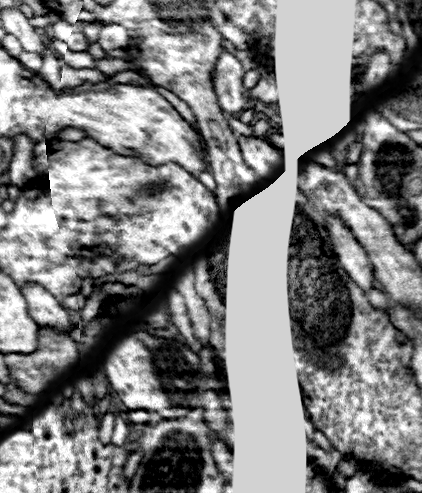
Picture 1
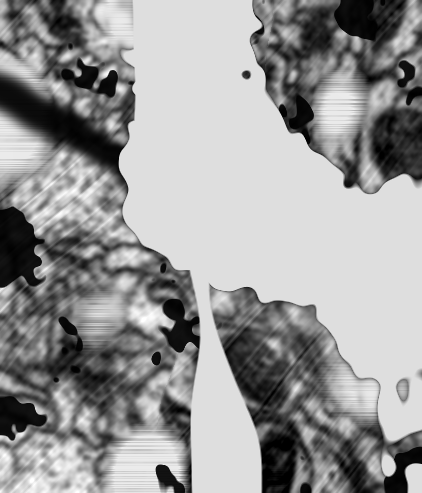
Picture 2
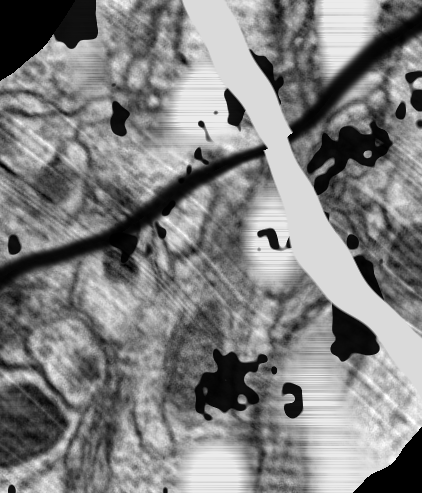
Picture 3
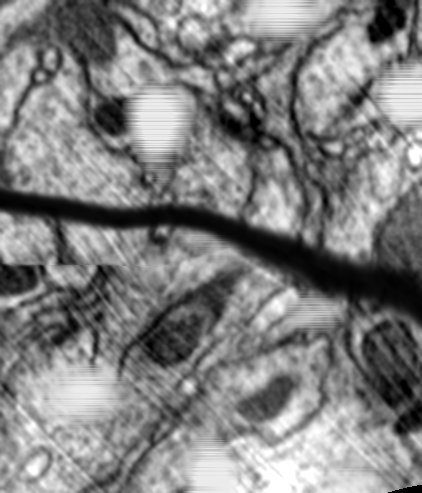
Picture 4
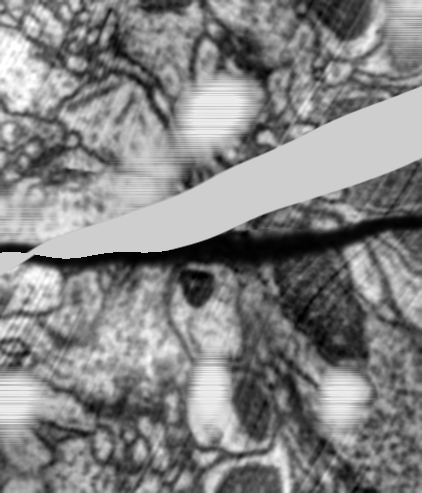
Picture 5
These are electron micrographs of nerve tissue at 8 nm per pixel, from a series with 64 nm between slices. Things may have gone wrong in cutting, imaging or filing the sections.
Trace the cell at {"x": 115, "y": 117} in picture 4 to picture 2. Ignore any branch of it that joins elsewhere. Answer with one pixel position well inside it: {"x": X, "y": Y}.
{"x": 20, "y": 340}

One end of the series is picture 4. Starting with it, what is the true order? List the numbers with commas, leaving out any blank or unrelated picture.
4, 3, 5, 1, 2

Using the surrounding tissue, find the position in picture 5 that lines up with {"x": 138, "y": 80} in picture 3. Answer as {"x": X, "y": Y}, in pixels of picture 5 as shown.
{"x": 2, "y": 157}

